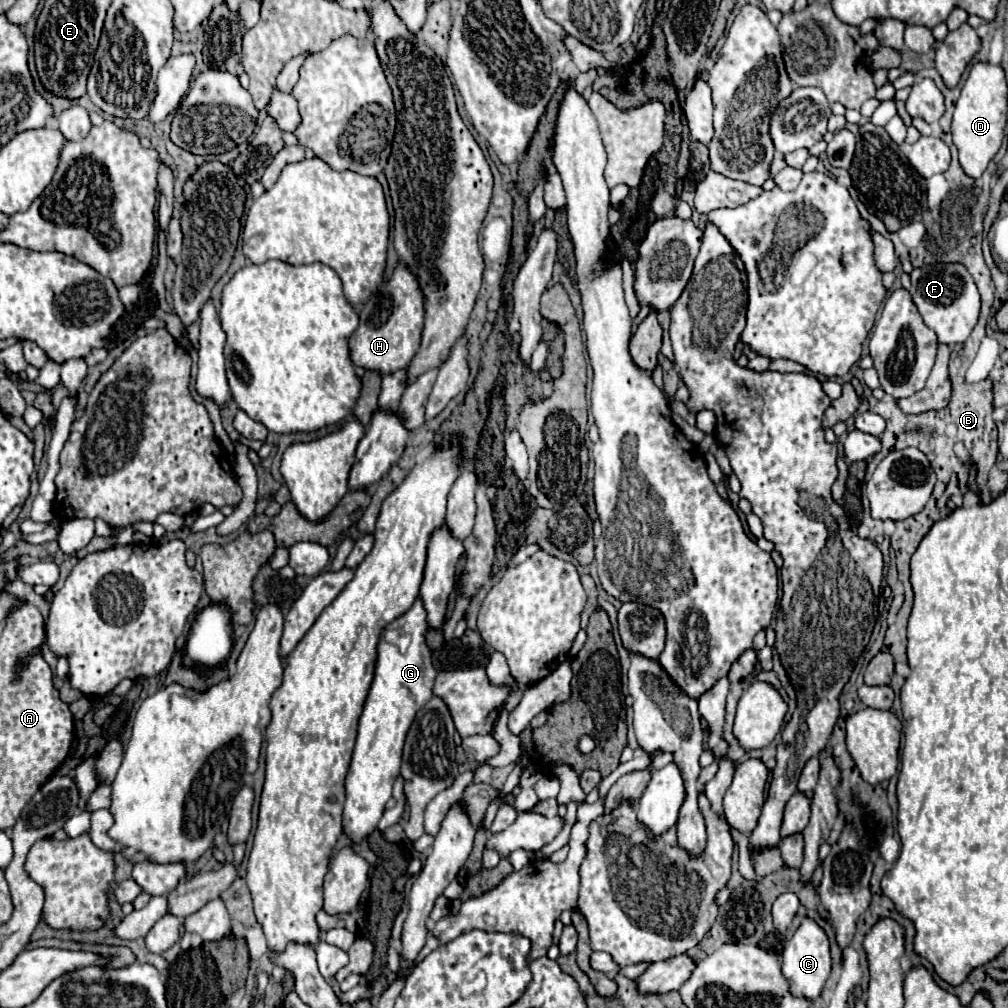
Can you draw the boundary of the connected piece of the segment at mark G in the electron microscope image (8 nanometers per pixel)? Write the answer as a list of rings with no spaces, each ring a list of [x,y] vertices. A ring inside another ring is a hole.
[[[416,597],[414,605],[404,615],[394,619],[390,625],[392,627],[402,625],[410,635],[400,635],[398,630],[387,627],[379,639],[374,681],[370,685],[364,711],[360,715],[358,739],[350,771],[346,775],[346,803],[342,823],[344,831],[354,841],[368,837],[382,817],[384,805],[392,797],[392,785],[400,773],[400,757],[406,733],[418,709],[432,697],[432,683],[436,677],[436,669],[432,665],[432,653],[426,645],[428,621],[422,599]]]

